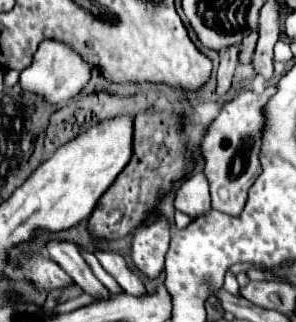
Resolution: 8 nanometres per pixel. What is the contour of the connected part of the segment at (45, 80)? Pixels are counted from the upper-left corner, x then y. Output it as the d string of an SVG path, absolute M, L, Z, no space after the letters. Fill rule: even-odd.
M45 39L33 57L33 63L21 71L19 85L23 89L35 91L37 95L43 95L47 99L47 103L59 103L59 101L65 101L65 99L71 99L73 95L77 95L91 79L93 69L95 67L89 61L85 61L67 43L63 43L59 39Z

